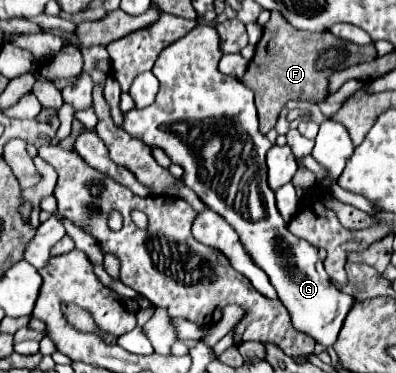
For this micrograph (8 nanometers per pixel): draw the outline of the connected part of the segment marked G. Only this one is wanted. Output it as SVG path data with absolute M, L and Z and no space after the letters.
M195 26L187 36L175 40L155 60L155 66L151 72L159 80L159 94L155 102L143 110L129 110L123 112L123 124L121 128L131 134L133 138L145 142L149 148L161 148L171 162L179 164L185 174L185 184L199 196L199 200L219 216L227 220L227 224L239 234L239 240L249 252L251 260L269 276L271 284L277 290L279 300L289 310L293 326L309 336L313 336L323 346L333 346L345 314L351 310L351 304L355 302L353 296L337 290L323 270L323 262L317 256L317 248L313 248L309 242L295 238L291 232L285 230L285 222L275 206L275 194L267 186L267 166L265 166L265 154L273 146L261 132L257 124L257 110L253 104L253 92L239 82L237 78L231 78L223 72L219 72L219 60L221 60L221 38L219 32L211 26Z

